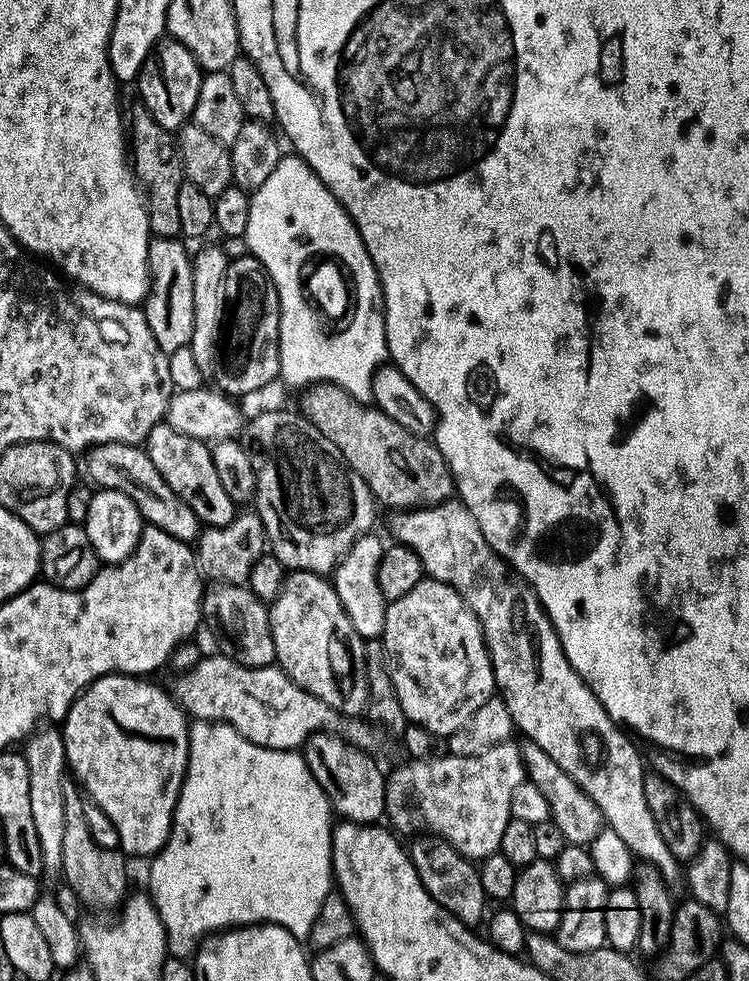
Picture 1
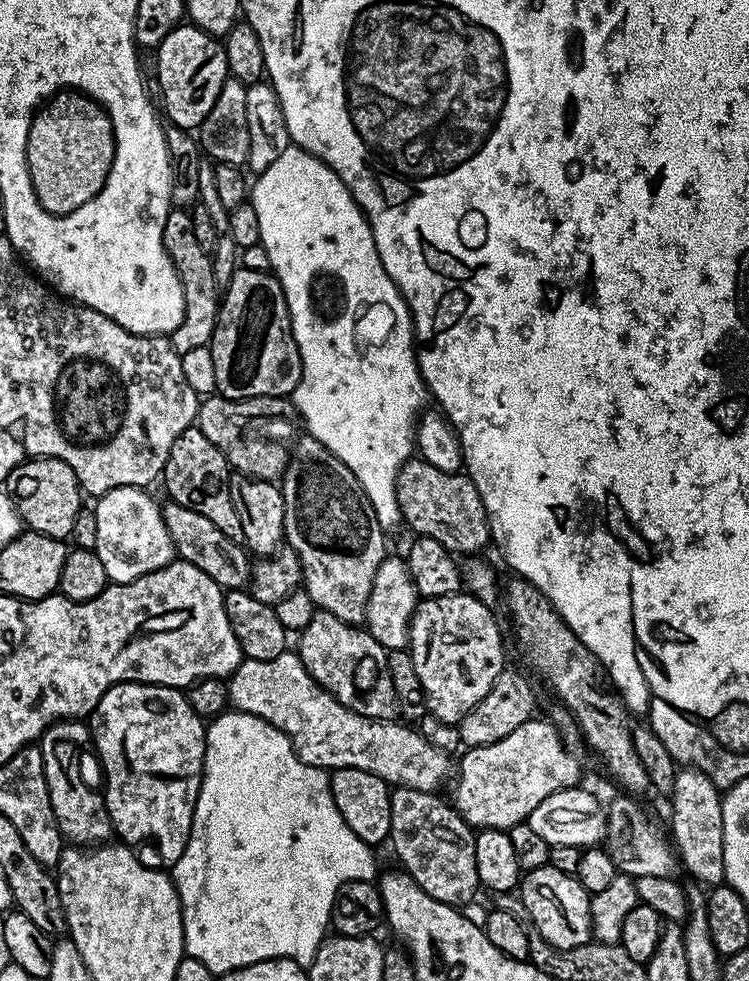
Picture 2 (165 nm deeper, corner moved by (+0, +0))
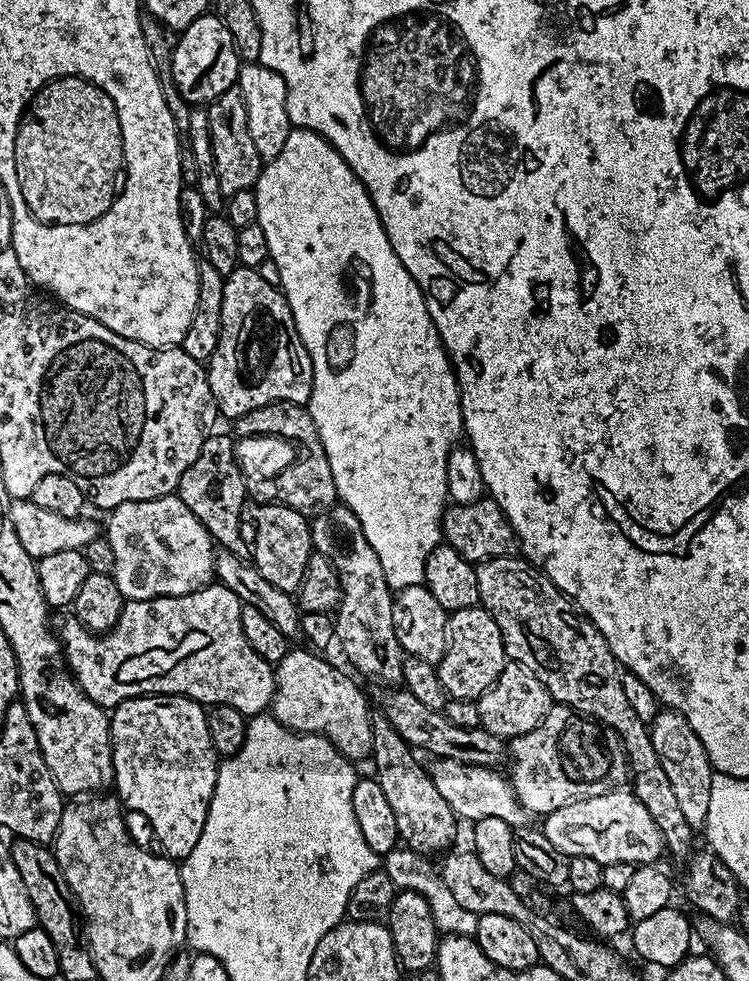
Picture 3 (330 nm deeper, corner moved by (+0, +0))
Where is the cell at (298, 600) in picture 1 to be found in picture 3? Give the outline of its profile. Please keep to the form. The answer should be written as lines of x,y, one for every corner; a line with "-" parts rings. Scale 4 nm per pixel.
384,686
379,690
381,691
379,711
390,722
390,726
394,726
398,734
402,734
405,742
412,745
413,749
421,753
429,752
429,757
432,758
466,762
470,766
482,766
483,768
496,768
499,760
505,759
505,741
490,734
485,728
454,726
454,722
450,722
450,718
446,718
441,709
422,706
422,702
414,698
414,694
401,690
399,687

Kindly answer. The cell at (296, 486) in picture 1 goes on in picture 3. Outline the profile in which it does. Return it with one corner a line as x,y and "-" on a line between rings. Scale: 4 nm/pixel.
336,502
323,514
311,517
312,547
336,567
340,579
340,602
334,609
335,643
344,656
364,676
373,676
384,686
396,686
402,681
404,647
394,634
392,617
393,589
388,587
382,564
362,534
356,515
345,504

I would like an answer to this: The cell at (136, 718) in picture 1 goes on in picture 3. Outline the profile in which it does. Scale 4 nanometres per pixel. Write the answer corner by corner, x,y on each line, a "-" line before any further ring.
135,696
110,712
112,776
121,805
148,819
152,832
164,840
163,855
183,862
198,846
216,785
218,757
206,726
205,705
188,696

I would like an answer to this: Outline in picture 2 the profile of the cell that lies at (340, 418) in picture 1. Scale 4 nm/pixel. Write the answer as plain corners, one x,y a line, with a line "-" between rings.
410,458
400,468
396,479
396,501
401,521
408,523
416,536
434,538
434,542
442,542
448,552
480,554
484,547
489,547
492,531
486,506
482,506
474,482
463,471
438,470
438,466
430,466
430,462
422,458

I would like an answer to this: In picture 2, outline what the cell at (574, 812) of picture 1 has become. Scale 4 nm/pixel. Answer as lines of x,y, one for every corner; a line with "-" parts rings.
619,794
610,804
610,831
606,836
606,851
614,862
617,873
639,878
671,877
672,867
677,867
678,857
673,845
648,821
643,810
639,808
637,801
631,795

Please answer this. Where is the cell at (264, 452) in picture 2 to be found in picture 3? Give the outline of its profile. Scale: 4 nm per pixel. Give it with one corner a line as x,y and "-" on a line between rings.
274,402
262,406
258,410
250,410
246,415
240,416
234,421
237,437
244,436
281,436
291,442
308,444
312,443
308,454
304,453
293,463
288,465
284,471
276,477
272,486
275,487
280,496
281,503
290,505
303,512
313,511
315,505
321,508
331,507
337,499
336,487
334,486
333,474
330,471
329,459
326,458
324,448
316,440
316,427
314,418
309,414
307,407
294,402

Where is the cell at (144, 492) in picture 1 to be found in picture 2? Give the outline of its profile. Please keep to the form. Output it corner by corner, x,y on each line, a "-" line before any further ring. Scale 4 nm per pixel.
171,502
165,503
162,511
166,530
170,530
172,546
179,559
198,566
202,574
210,574
210,578
214,578
214,582
225,590
240,590
249,583
249,553
237,541
226,538
226,534
222,534
222,530
218,530
218,526
210,522
210,518
202,518
198,510
190,510

